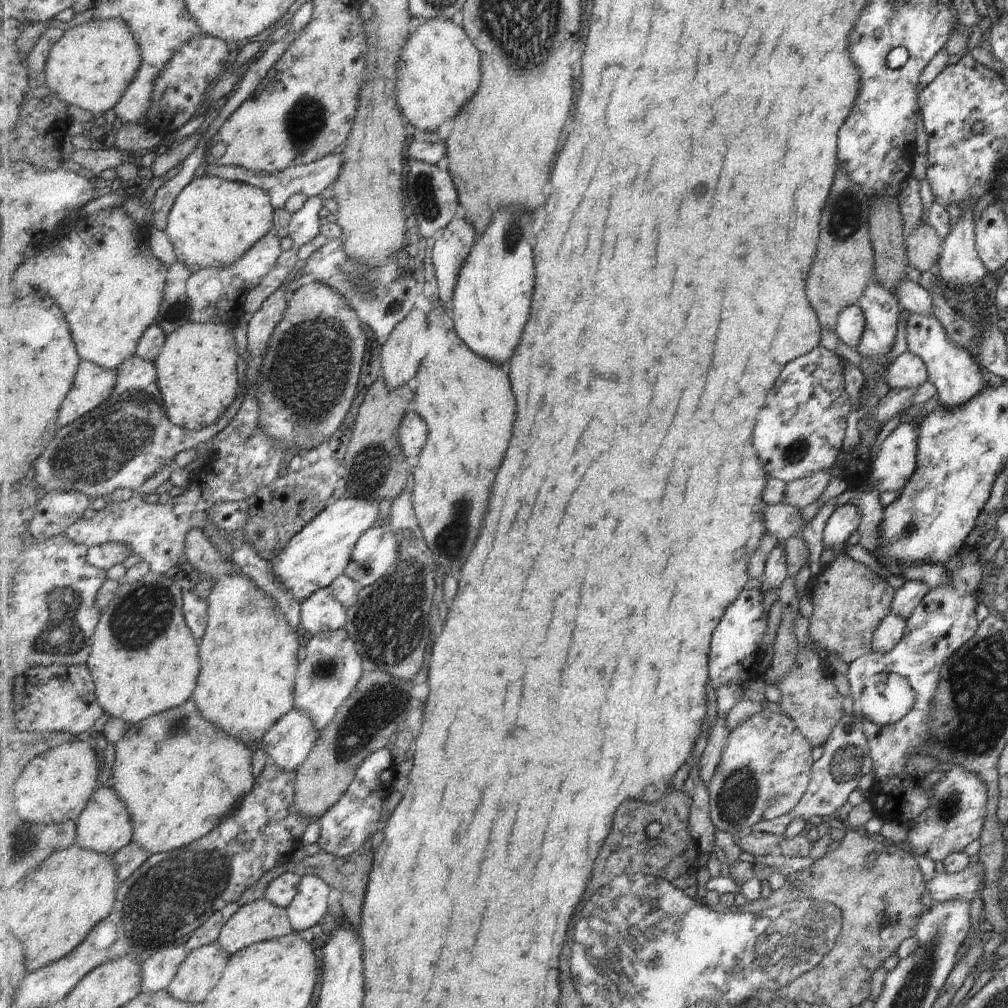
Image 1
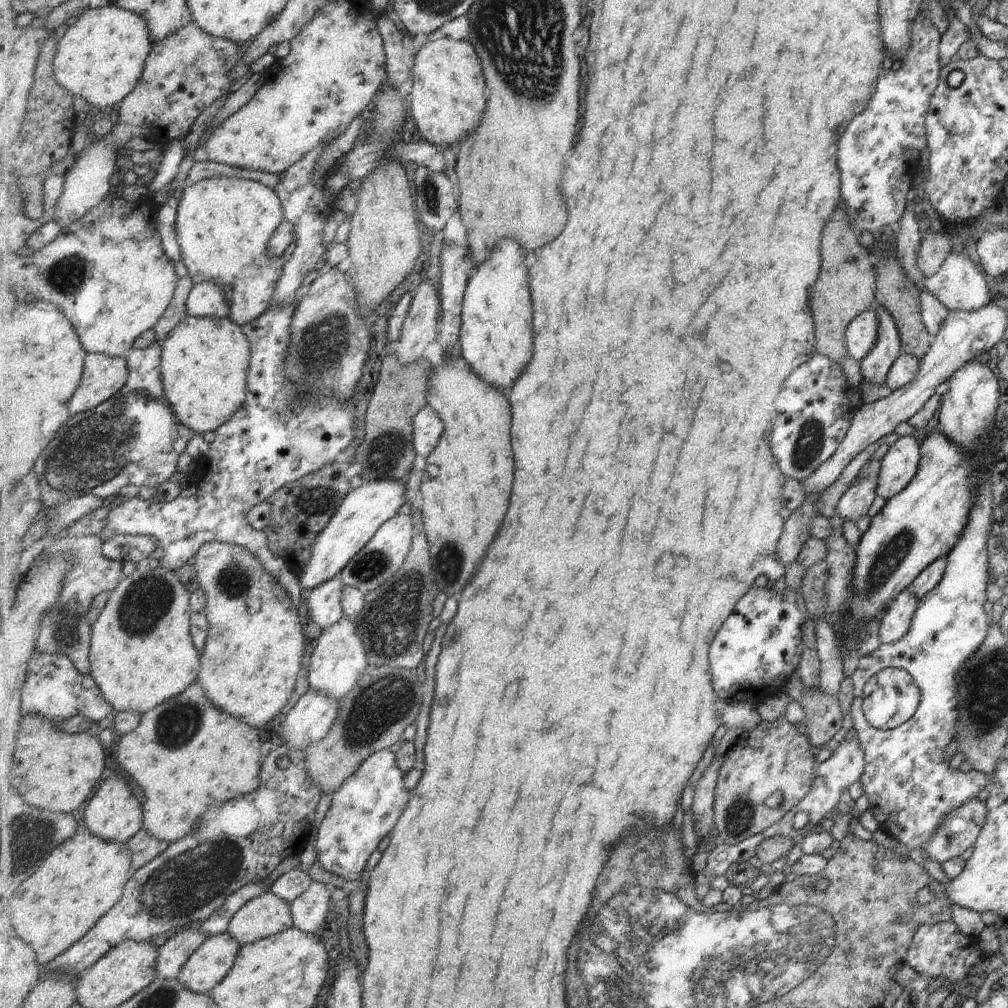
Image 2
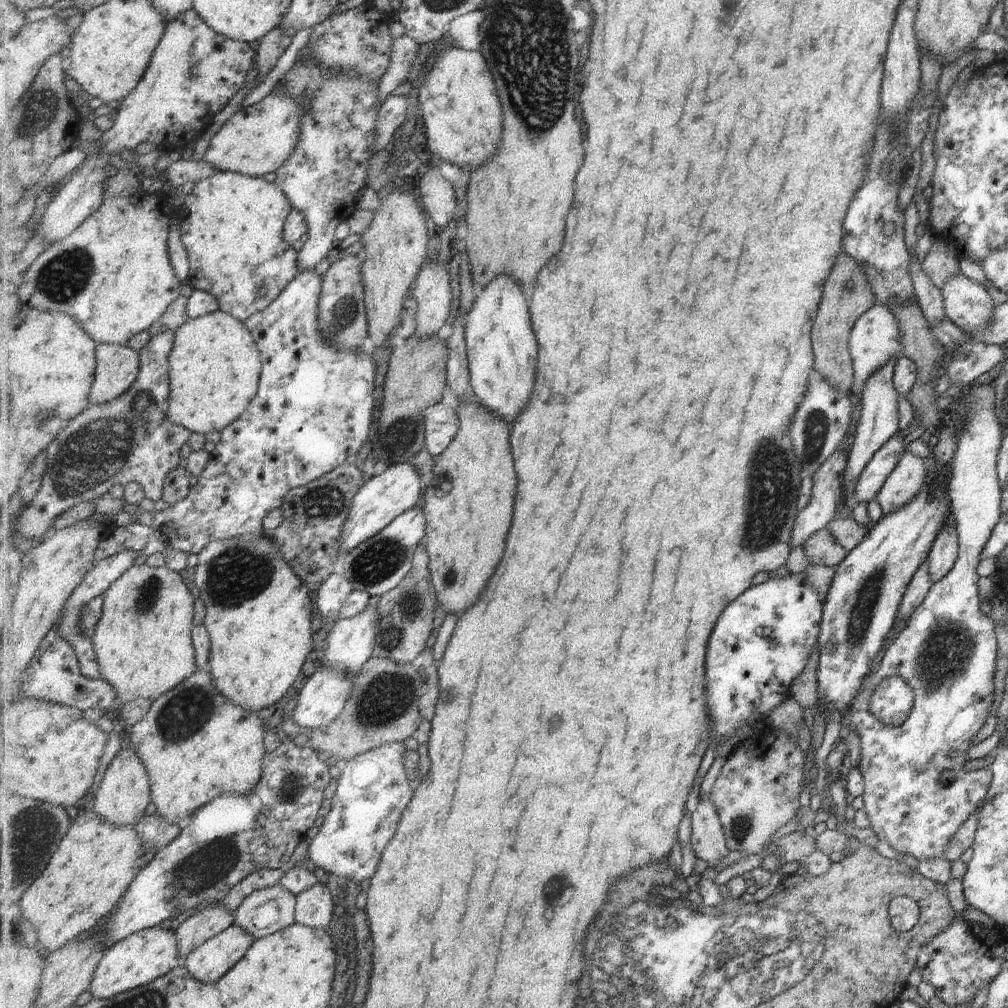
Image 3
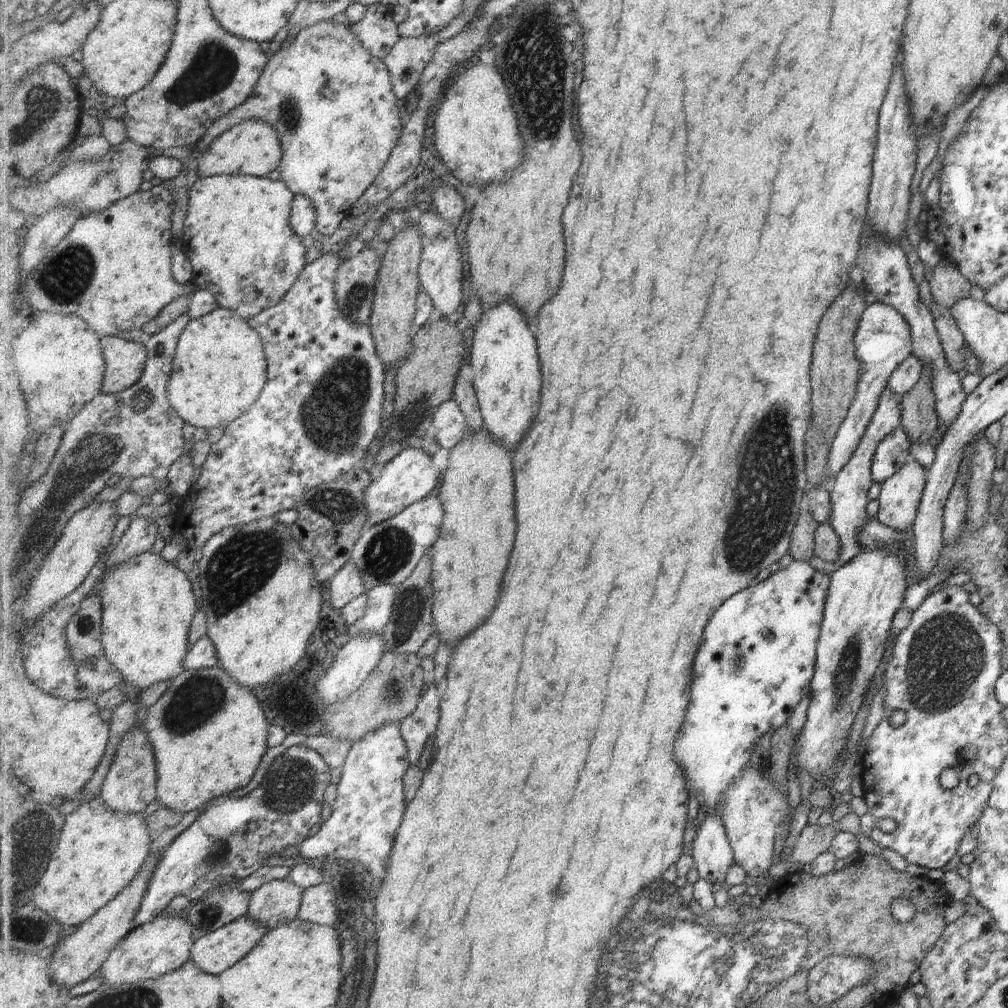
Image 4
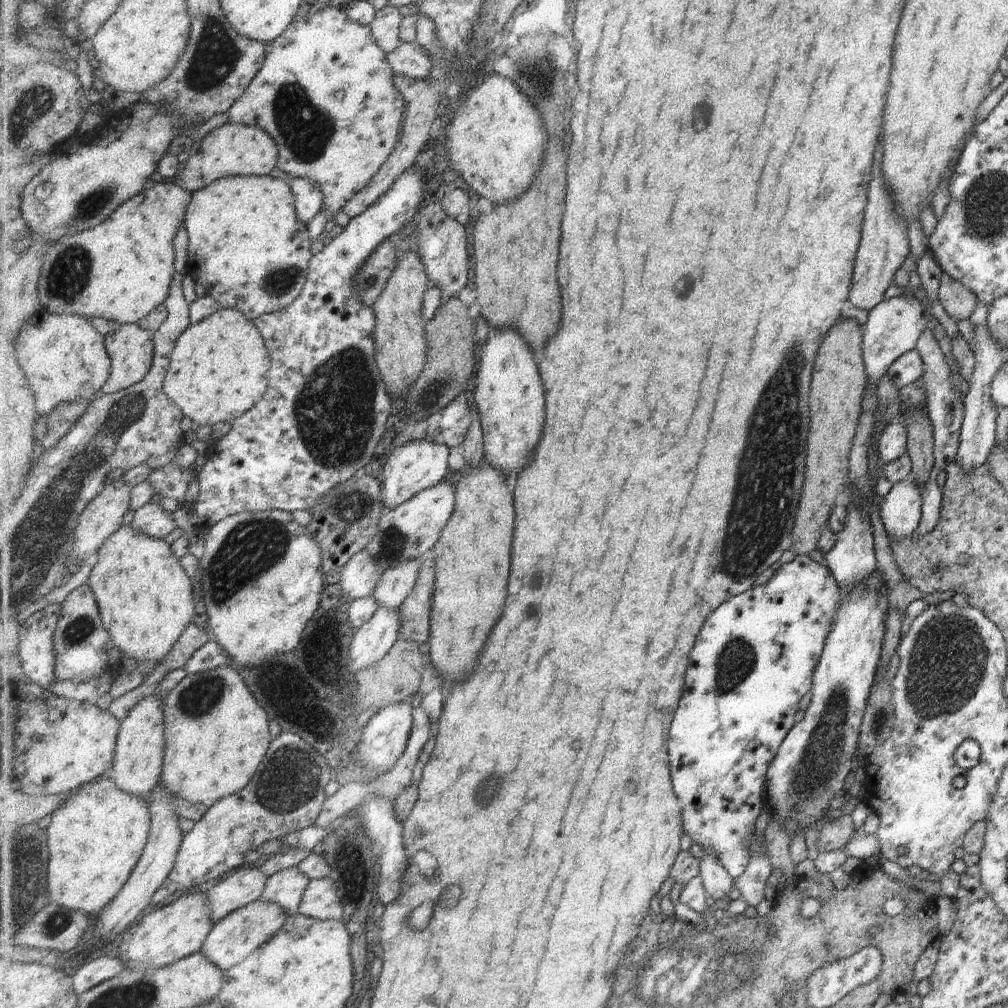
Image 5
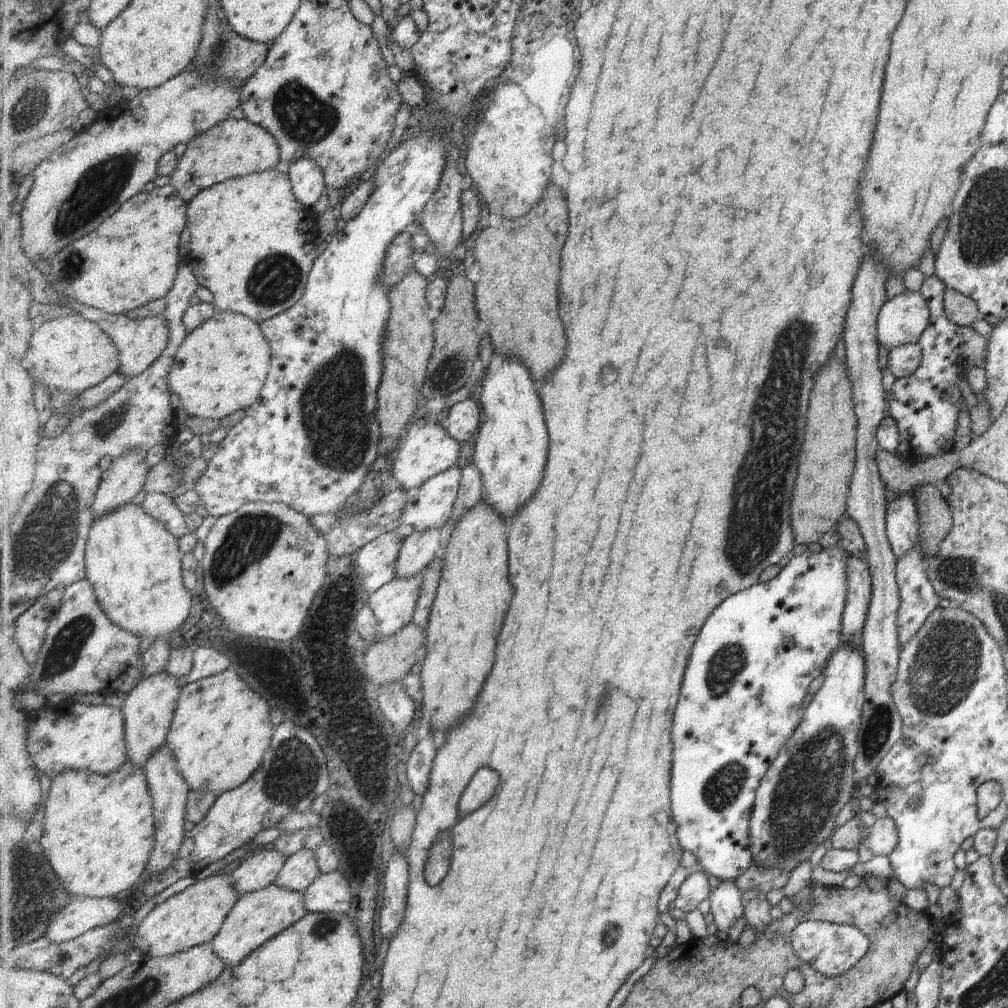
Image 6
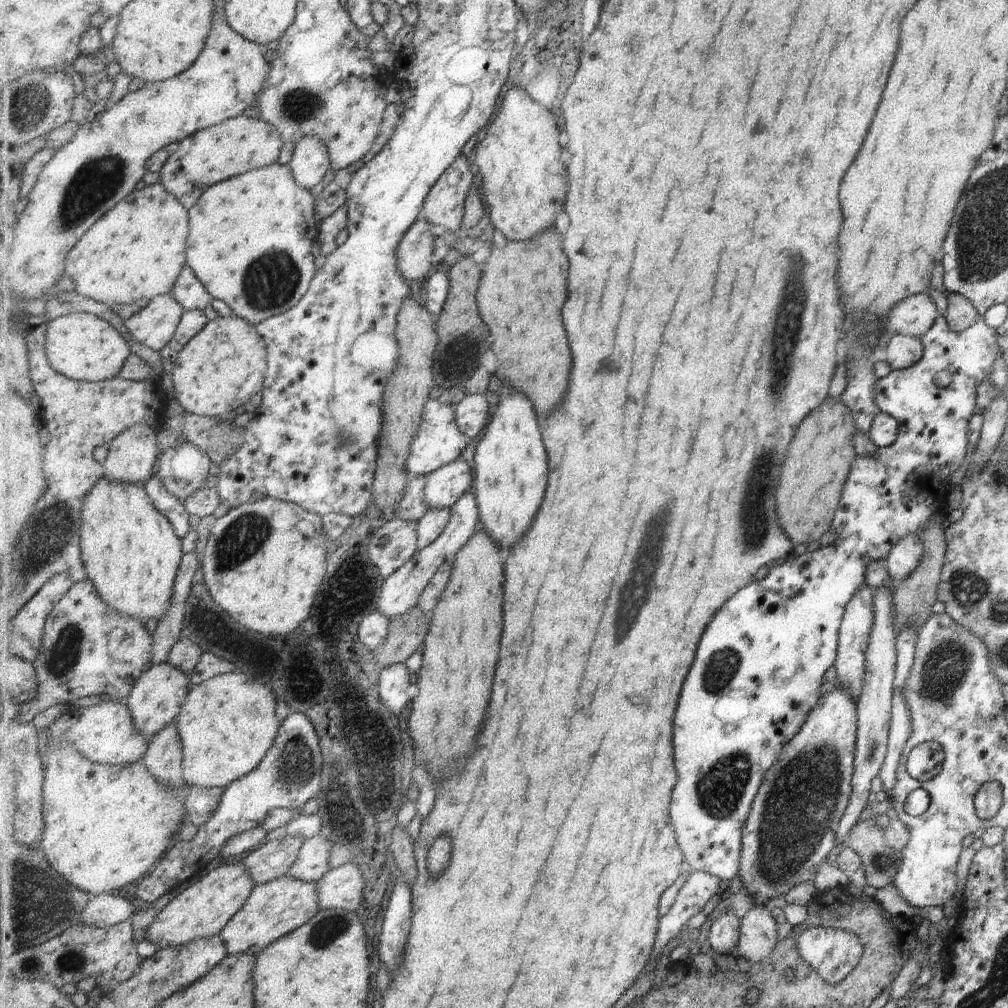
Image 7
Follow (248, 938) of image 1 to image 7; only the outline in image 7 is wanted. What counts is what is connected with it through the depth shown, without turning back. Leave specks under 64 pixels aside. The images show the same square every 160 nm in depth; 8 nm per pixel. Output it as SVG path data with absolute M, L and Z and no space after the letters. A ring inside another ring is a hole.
M317 835L305 840L289 875L310 883L319 882L331 869L330 850L333 844L327 837Z

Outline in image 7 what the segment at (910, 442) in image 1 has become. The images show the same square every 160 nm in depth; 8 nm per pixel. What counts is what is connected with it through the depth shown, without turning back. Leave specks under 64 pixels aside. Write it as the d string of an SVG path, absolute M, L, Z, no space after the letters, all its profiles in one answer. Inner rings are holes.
M907 535L890 548L887 558L881 564L893 581L902 581L915 570L921 555L920 538Z

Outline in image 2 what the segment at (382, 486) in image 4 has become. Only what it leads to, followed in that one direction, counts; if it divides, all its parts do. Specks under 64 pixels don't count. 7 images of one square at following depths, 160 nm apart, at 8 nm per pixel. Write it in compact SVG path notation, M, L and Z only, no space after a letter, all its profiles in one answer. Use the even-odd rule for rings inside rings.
M373 479L358 481L356 487L343 501L337 515L329 526L315 539L311 558L306 566L293 566L303 588L317 588L340 572L371 542L375 533L388 520L408 510L411 495L405 490L405 483L397 479Z

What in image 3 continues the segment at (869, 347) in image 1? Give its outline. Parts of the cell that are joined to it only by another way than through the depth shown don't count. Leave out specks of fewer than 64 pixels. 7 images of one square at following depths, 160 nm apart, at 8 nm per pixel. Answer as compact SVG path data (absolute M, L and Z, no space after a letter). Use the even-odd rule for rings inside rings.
M895 359L887 364L884 364L880 369L871 373L868 376L866 383L862 390L860 398L861 410L860 417L857 420L855 435L853 442L846 454L846 465L844 466L844 473L842 474L840 488L842 489L843 504L848 508L853 505L851 496L854 494L854 484L859 476L859 473L865 468L869 459L886 440L898 432L897 428L897 398L899 395L895 392L892 385L892 370Z

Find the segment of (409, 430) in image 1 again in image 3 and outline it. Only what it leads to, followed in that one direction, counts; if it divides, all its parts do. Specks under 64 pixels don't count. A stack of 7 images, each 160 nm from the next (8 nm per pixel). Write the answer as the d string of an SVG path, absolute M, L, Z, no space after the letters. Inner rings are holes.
M437 403L426 410L426 450L431 456L445 452L460 429L458 412L445 404Z

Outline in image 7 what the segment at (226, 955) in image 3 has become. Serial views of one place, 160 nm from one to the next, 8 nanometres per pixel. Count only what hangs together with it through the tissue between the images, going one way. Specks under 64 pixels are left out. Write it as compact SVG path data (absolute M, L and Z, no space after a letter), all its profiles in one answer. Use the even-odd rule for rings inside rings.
M287 874L267 884L260 884L254 888L247 904L230 920L230 923L220 932L223 942L228 948L229 955L260 954L260 952L282 939L286 934L296 931L297 928L307 924L321 909L318 895L318 884L302 881Z

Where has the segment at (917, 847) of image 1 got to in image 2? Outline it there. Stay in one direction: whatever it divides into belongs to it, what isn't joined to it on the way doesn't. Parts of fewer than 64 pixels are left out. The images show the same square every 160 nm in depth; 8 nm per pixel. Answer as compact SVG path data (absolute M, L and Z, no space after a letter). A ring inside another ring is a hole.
M973 797L971 800L964 802L961 806L958 806L948 813L934 832L934 835L926 841L921 849L927 853L928 858L939 864L945 862L945 860L949 860L949 858L960 856L969 846L974 845L985 817L986 810L984 808L984 803L979 802L976 797Z

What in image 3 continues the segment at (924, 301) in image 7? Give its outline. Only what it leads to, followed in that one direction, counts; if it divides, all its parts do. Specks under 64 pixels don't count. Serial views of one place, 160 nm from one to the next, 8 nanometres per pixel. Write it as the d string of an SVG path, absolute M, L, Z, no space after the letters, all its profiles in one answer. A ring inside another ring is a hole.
M875 304L855 320L849 336L849 353L853 360L853 385L850 394L852 405L860 403L864 384L871 373L880 369L884 364L902 356L900 336L903 336L903 334L900 334L897 321L885 305ZM839 449L826 458L811 474L812 489L808 505L799 511L792 528L791 546L802 545L813 532L825 528L835 517L842 474L846 465L846 452Z

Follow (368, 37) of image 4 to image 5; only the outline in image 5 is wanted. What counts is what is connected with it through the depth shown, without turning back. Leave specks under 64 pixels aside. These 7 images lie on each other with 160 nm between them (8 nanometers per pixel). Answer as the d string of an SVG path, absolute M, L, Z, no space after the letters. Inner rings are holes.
M390 4L382 11L377 11L374 22L369 26L374 39L387 54L401 46L400 26L403 19L399 9Z

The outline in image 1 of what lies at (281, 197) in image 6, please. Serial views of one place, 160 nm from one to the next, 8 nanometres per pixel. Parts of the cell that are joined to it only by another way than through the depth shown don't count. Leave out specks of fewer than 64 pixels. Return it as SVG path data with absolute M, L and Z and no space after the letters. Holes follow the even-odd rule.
M200 173L195 180L185 187L168 218L167 234L173 243L179 261L183 261L192 273L201 269L222 269L235 264L254 244L275 230L275 208L269 195L253 185L228 181L219 177Z

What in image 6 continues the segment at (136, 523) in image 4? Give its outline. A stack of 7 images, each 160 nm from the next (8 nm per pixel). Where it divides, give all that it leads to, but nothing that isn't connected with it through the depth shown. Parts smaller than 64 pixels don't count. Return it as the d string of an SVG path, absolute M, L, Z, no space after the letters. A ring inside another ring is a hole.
M152 492L144 494L140 500L143 508L158 521L161 521L177 538L190 532L185 516L165 493Z

